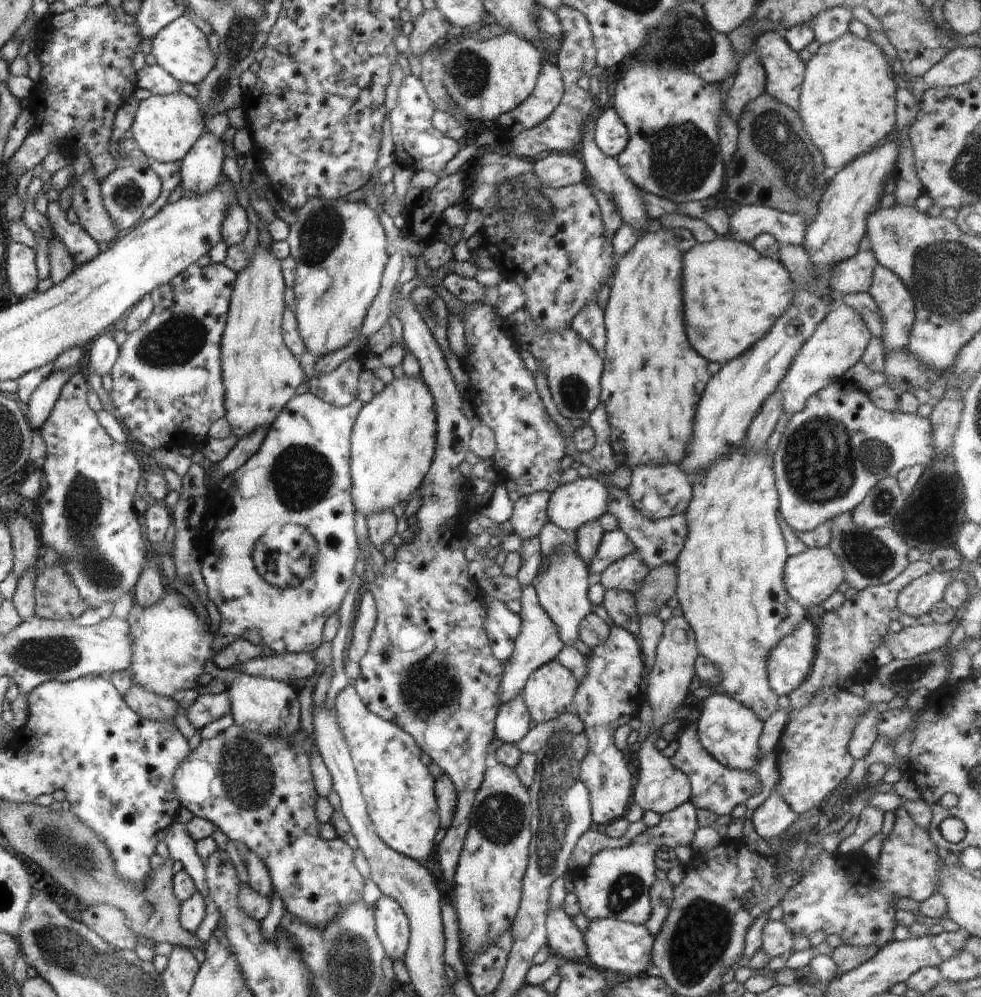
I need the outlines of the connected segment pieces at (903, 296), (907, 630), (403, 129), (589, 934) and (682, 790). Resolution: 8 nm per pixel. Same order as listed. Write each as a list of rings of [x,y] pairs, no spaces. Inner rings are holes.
[[[877,263],[868,293],[882,312],[884,330],[881,339],[885,356],[894,350],[907,348],[910,331],[916,320],[914,300],[908,288],[894,272]]]
[[[948,624],[904,627],[886,635],[881,644],[886,646],[894,659],[909,659],[942,648],[950,640],[952,632]]]
[[[406,75],[398,86],[396,106],[392,108],[392,112],[389,112],[388,118],[390,118],[395,150],[405,157],[405,161],[402,162],[411,165],[415,170],[428,170],[428,172],[439,174],[446,164],[458,154],[463,143],[444,136],[440,130],[434,128],[431,118],[435,109],[434,102],[428,98],[428,92],[424,90],[420,77]]]
[[[596,918],[589,921],[583,937],[588,961],[599,970],[611,970],[616,976],[629,978],[646,975],[646,970],[652,963],[655,936],[648,932],[646,925],[635,925],[616,918]]]
[[[651,732],[647,739],[641,742],[638,752],[639,775],[635,778],[632,801],[642,810],[653,810],[663,815],[690,800],[691,784],[690,779],[683,772],[674,768],[670,759],[662,756],[656,749],[655,742],[660,737],[661,732]]]

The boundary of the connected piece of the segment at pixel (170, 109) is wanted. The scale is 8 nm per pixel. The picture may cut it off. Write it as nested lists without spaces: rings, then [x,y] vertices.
[[[181,91],[174,94],[156,94],[139,102],[128,135],[134,137],[138,149],[149,160],[170,163],[181,161],[188,154],[192,145],[206,130],[204,122],[205,118],[194,98]]]

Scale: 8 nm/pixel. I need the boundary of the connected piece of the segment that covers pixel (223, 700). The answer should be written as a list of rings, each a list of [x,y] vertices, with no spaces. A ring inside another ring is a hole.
[[[222,690],[218,694],[199,695],[186,711],[190,724],[194,729],[200,730],[212,721],[222,718],[224,714],[231,712],[228,692],[227,690]]]

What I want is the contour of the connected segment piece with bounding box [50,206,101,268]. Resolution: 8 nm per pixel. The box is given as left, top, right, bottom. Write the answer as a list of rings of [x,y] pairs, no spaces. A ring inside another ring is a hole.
[[[51,206],[50,209],[52,210],[51,219],[55,219],[53,221],[55,234],[74,258],[75,268],[81,263],[94,260],[101,252],[98,249],[98,243],[80,226],[80,223],[68,222],[66,212],[61,207]]]

